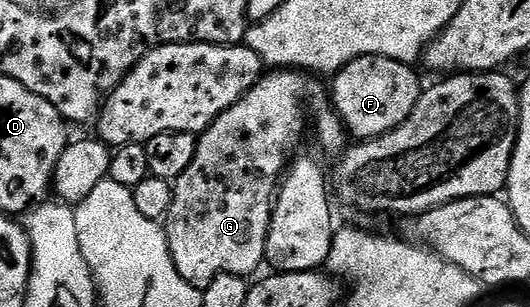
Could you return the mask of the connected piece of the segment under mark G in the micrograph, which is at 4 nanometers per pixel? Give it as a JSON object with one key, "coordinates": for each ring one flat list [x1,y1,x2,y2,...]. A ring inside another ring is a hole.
{"coordinates":[[300,70,270,73,262,75,235,106,223,110,209,129,197,136,195,158,191,158,191,166,173,184,173,205,163,227,175,266,189,284,204,286,224,272,249,278,265,260,265,240,274,207,271,201,305,132,305,104,301,100,317,100,321,96,321,88,310,73]]}

